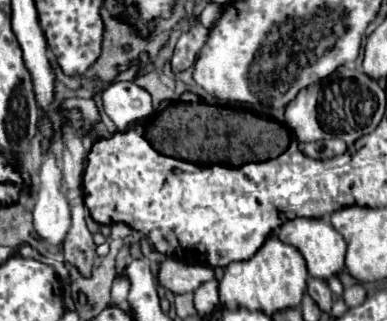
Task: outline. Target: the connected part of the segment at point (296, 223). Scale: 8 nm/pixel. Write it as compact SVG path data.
M294 218L294 220L288 220L280 226L280 232L278 232L278 238L286 244L292 244L296 246L302 256L306 258L306 266L308 266L308 272L310 276L314 278L330 278L338 272L344 270L344 258L346 258L346 240L338 234L338 230L334 230L334 226L328 221L322 218Z

